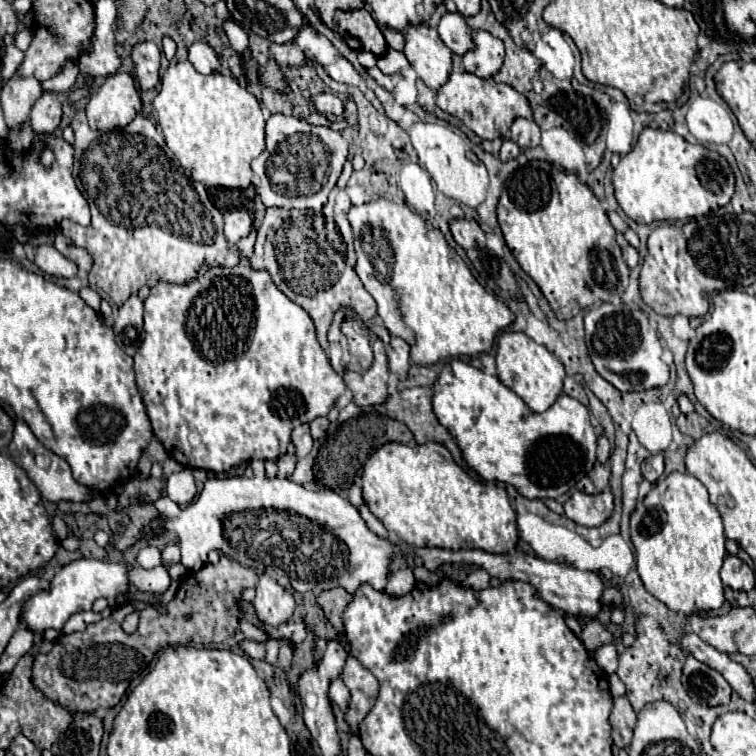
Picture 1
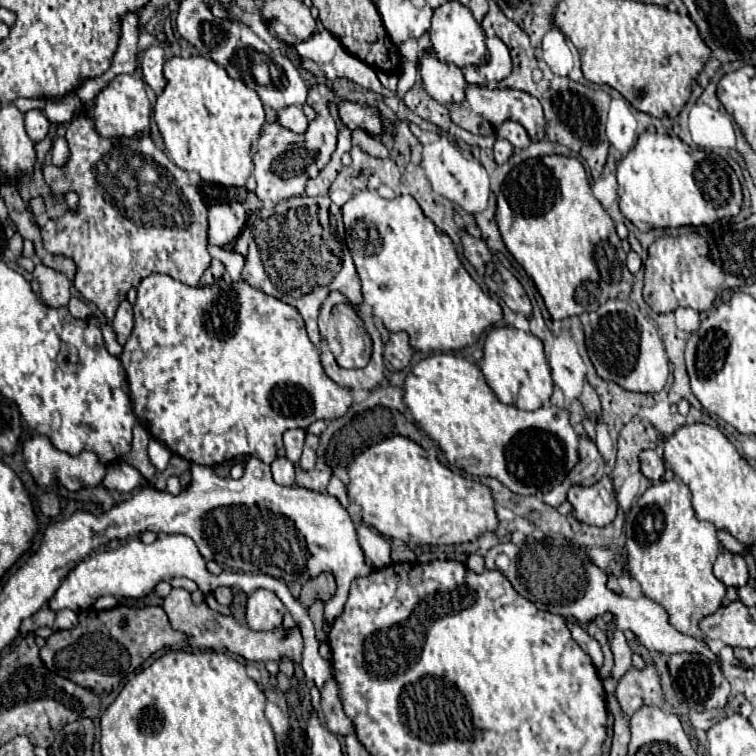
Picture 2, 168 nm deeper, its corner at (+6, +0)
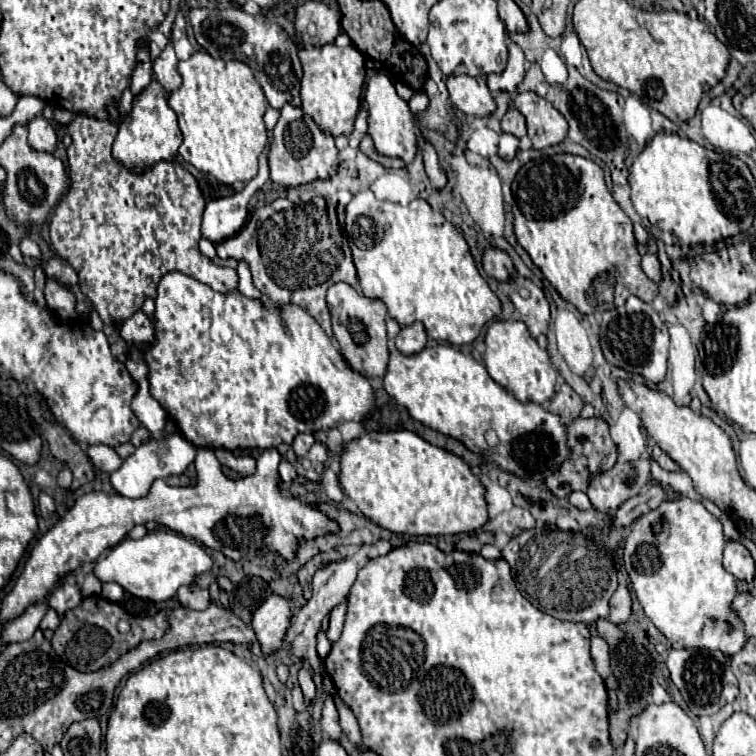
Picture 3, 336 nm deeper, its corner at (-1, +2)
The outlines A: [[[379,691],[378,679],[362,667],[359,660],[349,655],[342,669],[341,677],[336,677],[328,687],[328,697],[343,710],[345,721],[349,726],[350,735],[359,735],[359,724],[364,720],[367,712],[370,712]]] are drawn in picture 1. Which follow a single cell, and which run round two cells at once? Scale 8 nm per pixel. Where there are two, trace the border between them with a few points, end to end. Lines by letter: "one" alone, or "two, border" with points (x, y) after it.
A: two, border (341, 677), (349, 691), (348, 702), (344, 711)

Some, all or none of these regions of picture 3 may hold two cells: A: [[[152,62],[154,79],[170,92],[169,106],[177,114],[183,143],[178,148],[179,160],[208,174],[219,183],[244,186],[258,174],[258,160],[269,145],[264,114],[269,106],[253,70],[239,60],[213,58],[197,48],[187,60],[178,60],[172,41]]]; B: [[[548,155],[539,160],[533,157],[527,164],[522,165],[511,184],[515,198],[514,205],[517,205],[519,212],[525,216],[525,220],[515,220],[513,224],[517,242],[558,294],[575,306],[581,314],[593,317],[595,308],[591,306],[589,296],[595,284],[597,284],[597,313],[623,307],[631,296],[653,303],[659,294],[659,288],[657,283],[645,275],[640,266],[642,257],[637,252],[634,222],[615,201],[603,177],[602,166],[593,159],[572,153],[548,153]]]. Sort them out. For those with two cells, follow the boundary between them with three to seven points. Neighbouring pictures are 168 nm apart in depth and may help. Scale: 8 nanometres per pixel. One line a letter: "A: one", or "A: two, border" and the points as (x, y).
A: two, border (180, 61), (176, 68), (181, 77), (181, 82), (170, 93)
B: one

